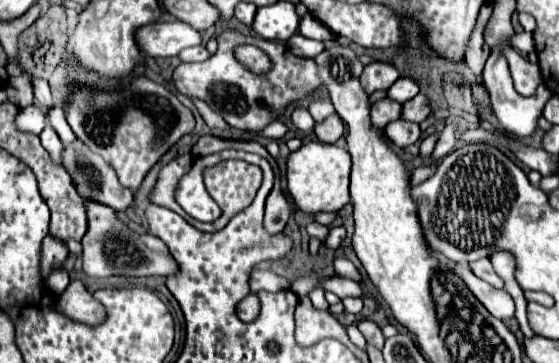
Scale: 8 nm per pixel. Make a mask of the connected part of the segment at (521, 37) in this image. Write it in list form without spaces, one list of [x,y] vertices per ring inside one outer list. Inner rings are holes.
[[[522,32],[522,34],[514,34],[514,36],[512,36],[512,46],[514,46],[514,48],[518,48],[520,52],[522,52],[523,47],[523,54],[535,51],[532,34],[526,34],[526,32]]]

